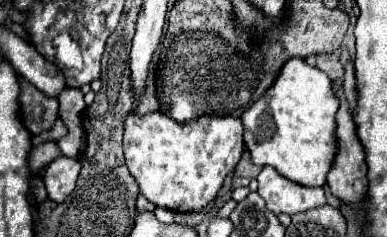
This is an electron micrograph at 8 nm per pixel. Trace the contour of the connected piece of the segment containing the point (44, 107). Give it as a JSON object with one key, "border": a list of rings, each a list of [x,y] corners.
{"border":[[[25,78],[21,82],[21,112],[23,112],[23,122],[31,130],[31,134],[43,134],[53,128],[55,120],[59,118],[59,102],[55,98],[45,96],[41,90],[31,86]]]}

